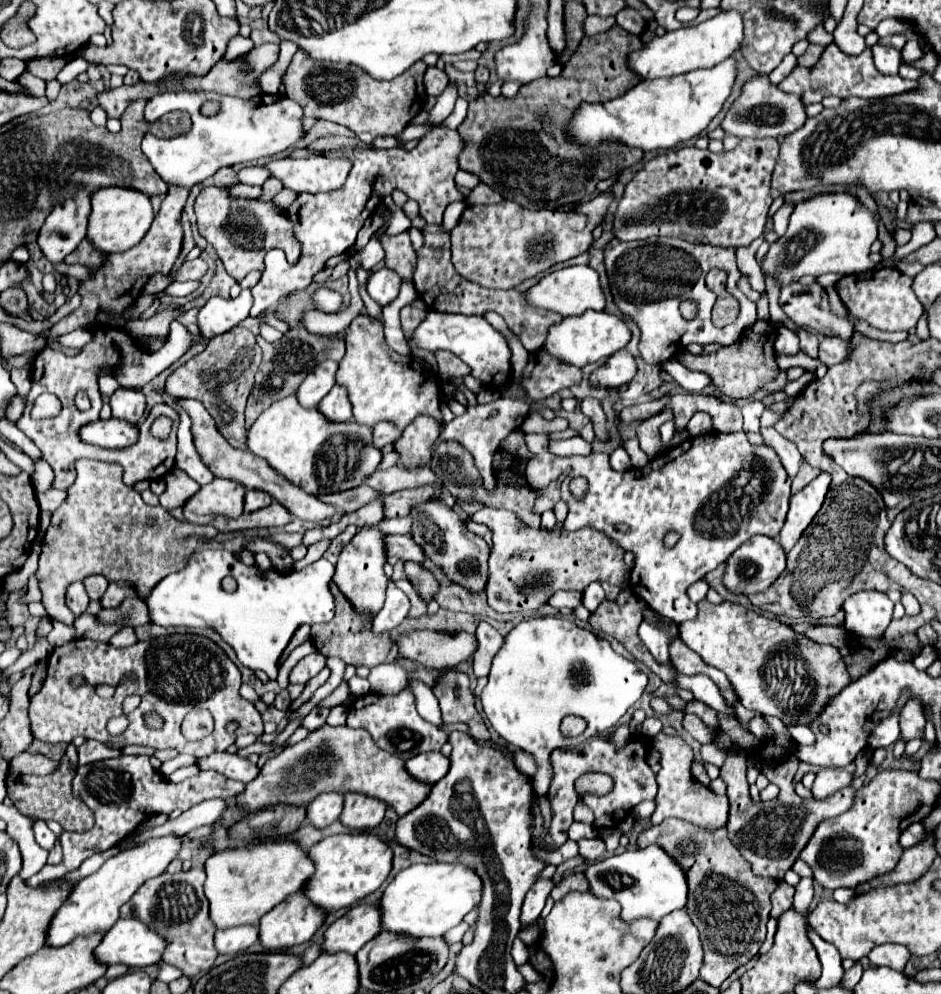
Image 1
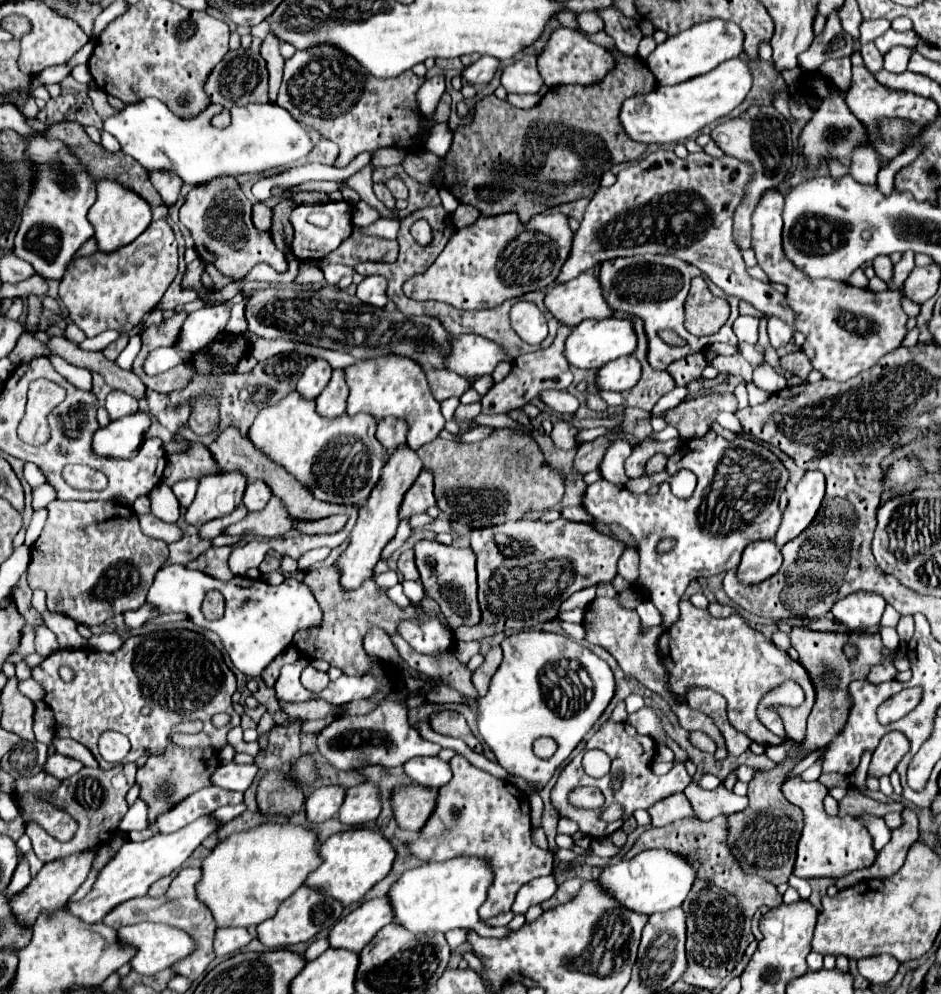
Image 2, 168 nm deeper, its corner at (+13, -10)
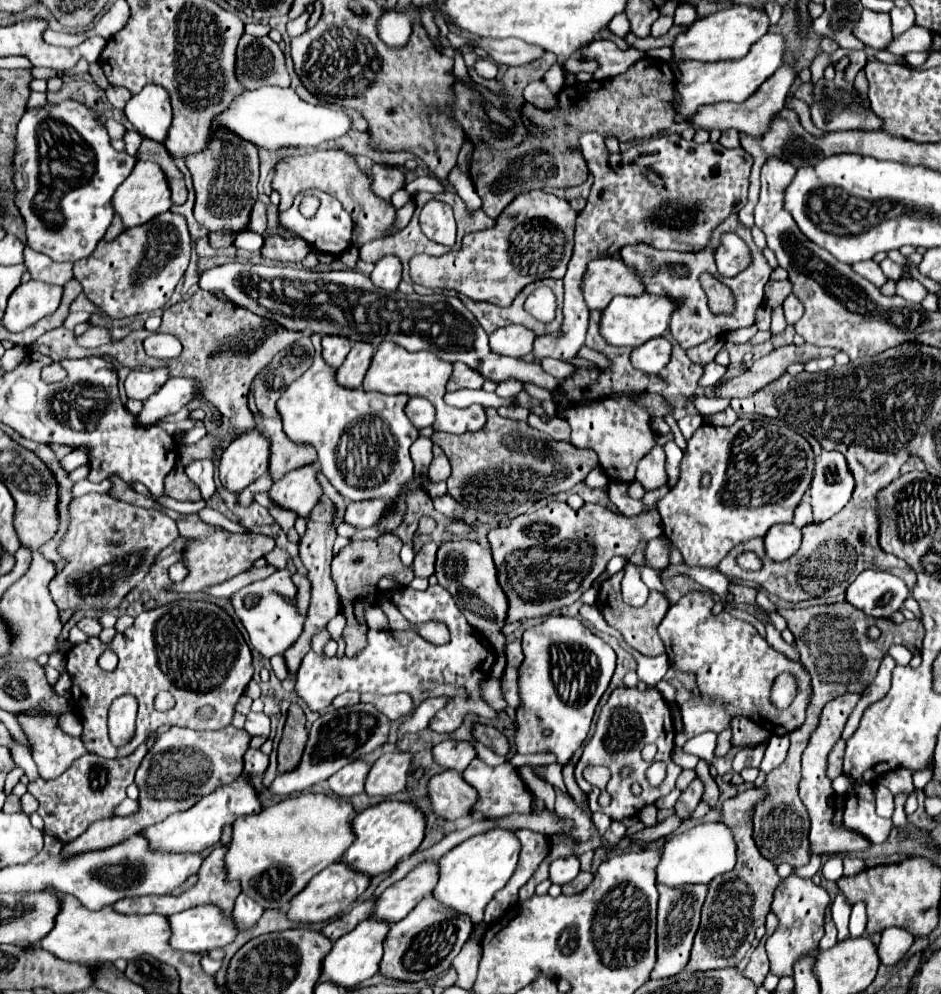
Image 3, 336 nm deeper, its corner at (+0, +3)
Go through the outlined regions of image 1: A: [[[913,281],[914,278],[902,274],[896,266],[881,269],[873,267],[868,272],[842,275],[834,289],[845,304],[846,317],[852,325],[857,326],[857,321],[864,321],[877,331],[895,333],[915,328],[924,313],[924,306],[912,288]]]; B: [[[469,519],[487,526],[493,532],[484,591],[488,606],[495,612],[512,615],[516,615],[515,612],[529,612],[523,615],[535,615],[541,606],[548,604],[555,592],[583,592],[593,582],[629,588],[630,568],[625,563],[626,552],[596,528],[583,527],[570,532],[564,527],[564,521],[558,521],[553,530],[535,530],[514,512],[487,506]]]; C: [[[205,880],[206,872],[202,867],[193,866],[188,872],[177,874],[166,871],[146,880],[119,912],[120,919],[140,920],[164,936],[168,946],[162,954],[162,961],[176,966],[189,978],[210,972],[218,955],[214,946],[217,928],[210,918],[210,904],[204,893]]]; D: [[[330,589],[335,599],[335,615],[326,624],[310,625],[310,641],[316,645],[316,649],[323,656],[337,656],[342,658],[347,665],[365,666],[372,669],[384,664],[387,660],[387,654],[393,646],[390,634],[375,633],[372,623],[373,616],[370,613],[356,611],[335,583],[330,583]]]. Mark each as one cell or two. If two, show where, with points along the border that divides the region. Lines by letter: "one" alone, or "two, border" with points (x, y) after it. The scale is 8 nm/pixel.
A: one
B: one
C: one
D: one

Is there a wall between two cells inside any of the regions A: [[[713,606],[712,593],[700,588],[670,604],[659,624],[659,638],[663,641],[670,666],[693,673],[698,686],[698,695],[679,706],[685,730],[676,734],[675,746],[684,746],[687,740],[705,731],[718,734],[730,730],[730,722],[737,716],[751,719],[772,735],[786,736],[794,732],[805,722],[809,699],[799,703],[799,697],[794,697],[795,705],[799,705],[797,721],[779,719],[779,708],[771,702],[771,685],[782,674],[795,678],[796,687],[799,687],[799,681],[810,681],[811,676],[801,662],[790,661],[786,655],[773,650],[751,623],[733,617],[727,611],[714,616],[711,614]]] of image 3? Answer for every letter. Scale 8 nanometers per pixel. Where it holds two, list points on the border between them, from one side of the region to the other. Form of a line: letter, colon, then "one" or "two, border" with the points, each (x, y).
A: one

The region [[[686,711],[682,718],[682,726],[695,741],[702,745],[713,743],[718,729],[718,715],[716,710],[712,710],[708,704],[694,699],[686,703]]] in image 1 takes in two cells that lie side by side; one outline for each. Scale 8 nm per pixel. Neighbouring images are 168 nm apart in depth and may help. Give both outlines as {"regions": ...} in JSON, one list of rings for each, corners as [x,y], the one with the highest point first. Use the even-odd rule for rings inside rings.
{"regions":[[[[694,699],[694,701],[686,703],[684,711],[696,714],[708,727],[712,727],[714,731],[719,732],[718,715],[716,715],[716,710],[712,710],[708,704],[701,702],[699,699]]],[[[686,712],[682,718],[682,726],[687,733],[690,734],[695,741],[700,742],[702,745],[713,743],[717,732],[703,723],[696,714]]]]}

